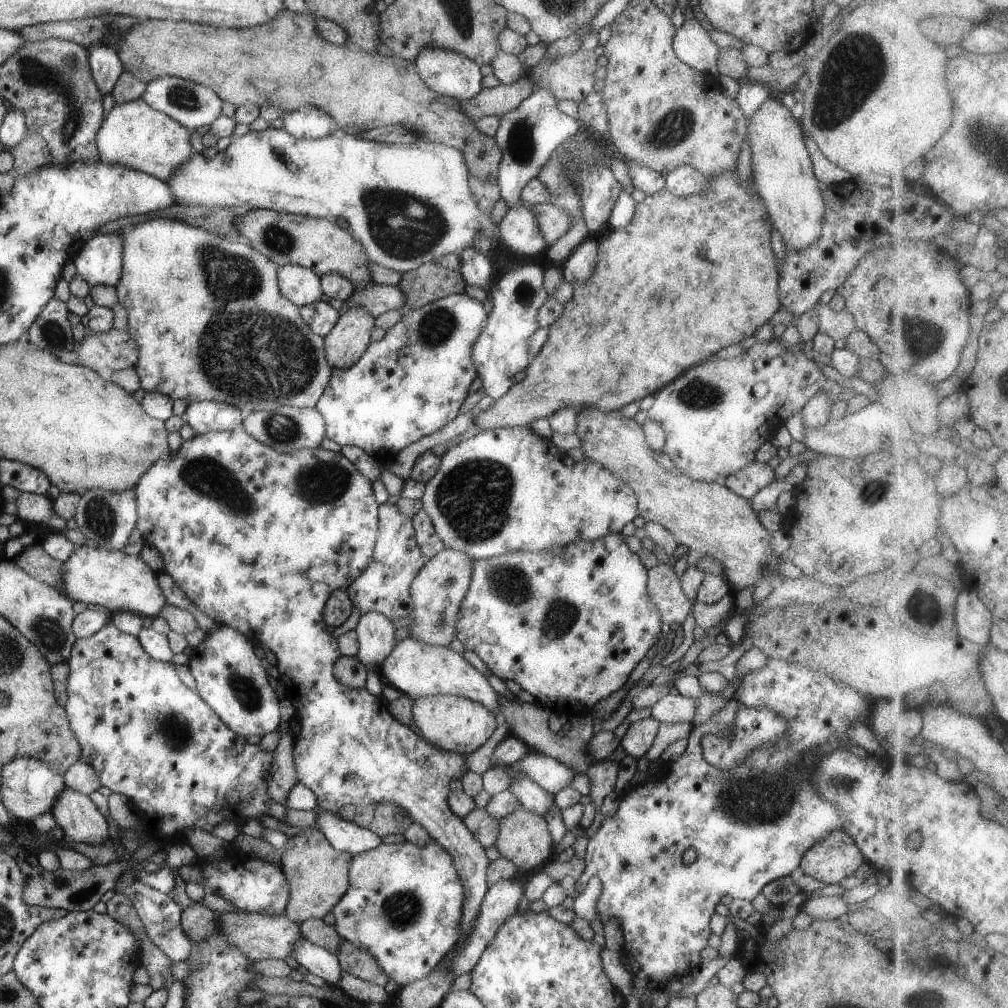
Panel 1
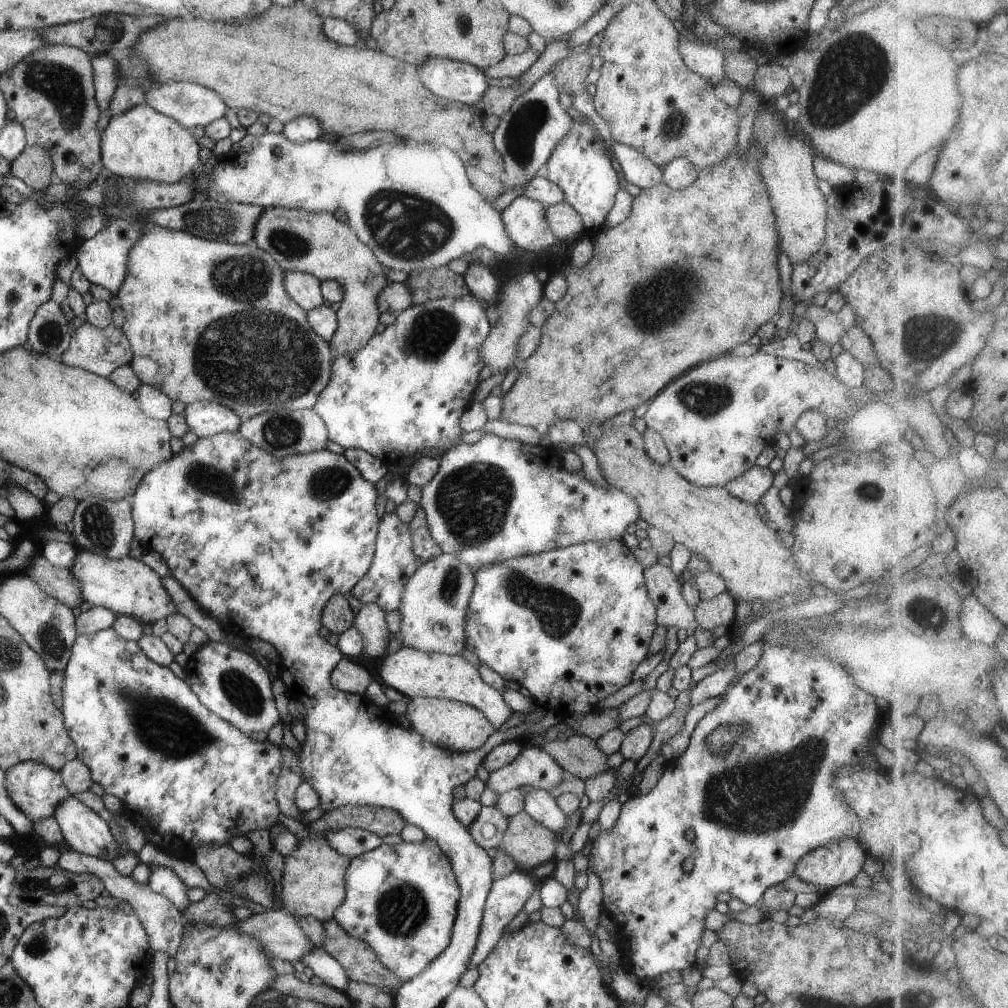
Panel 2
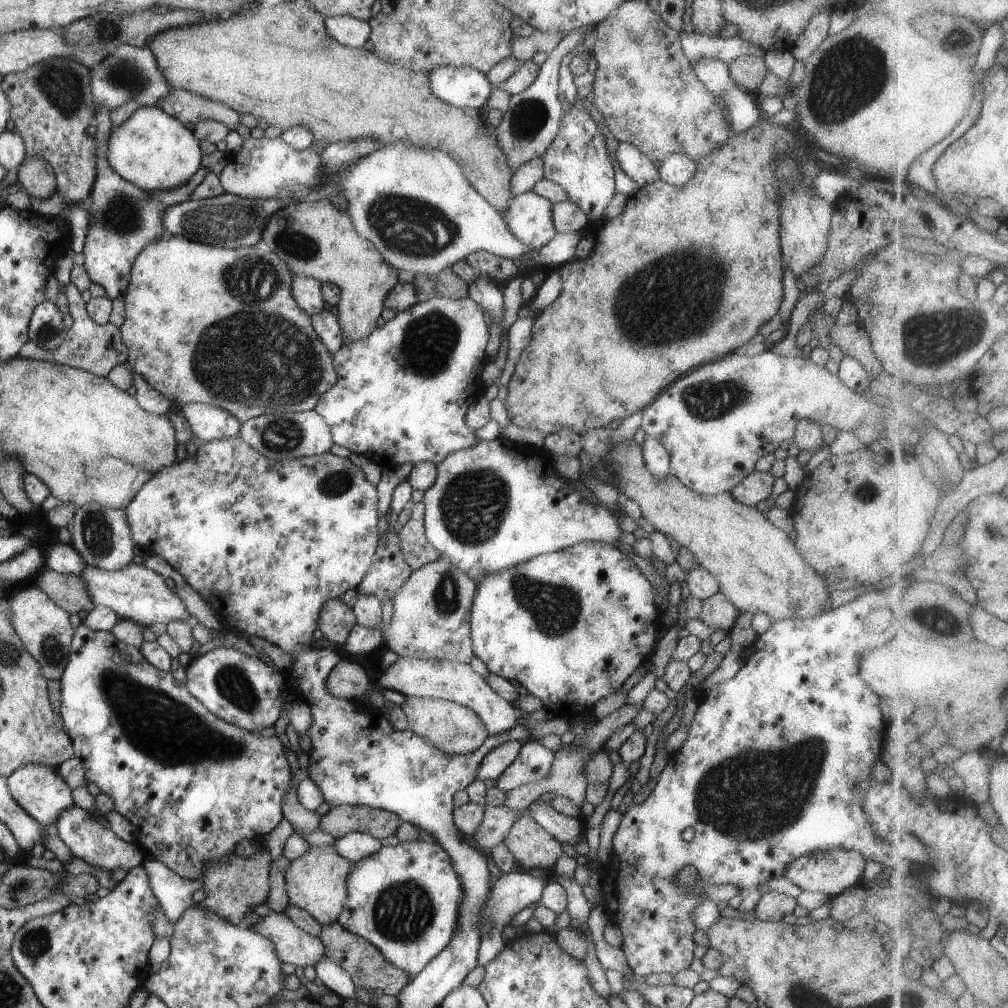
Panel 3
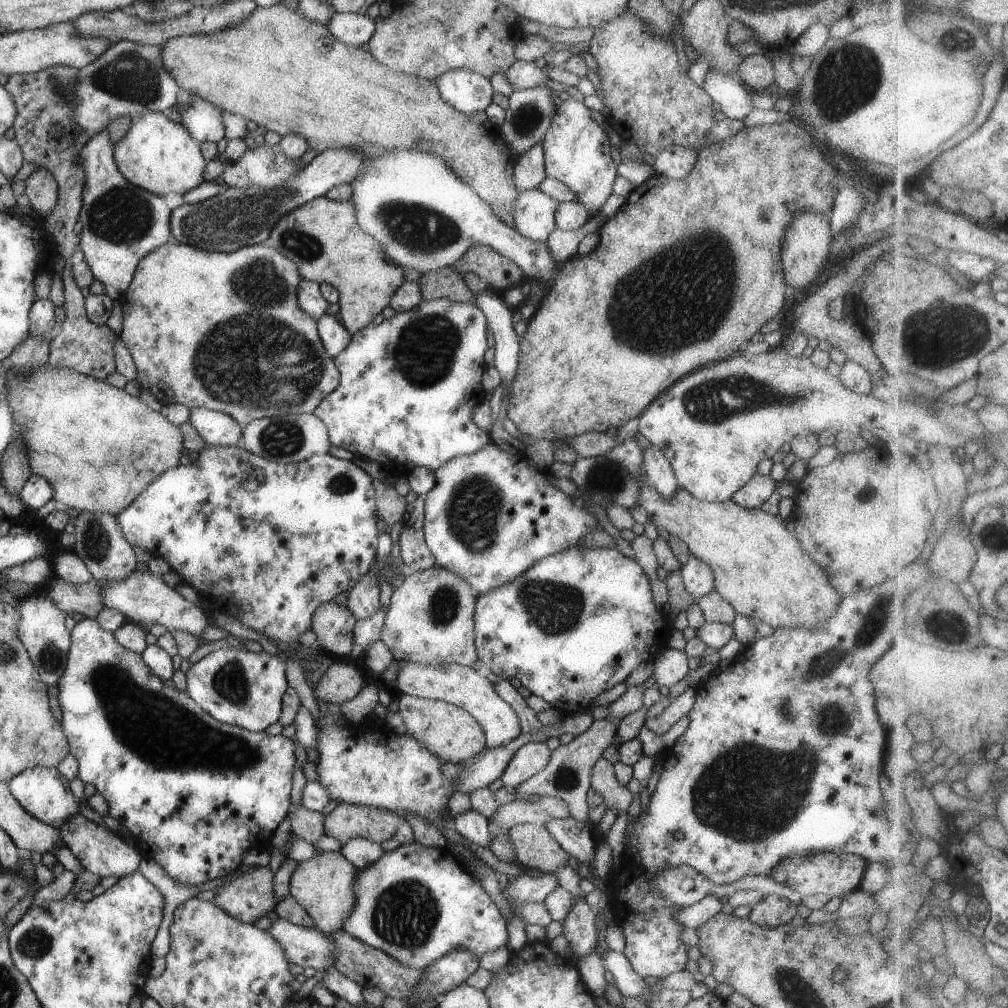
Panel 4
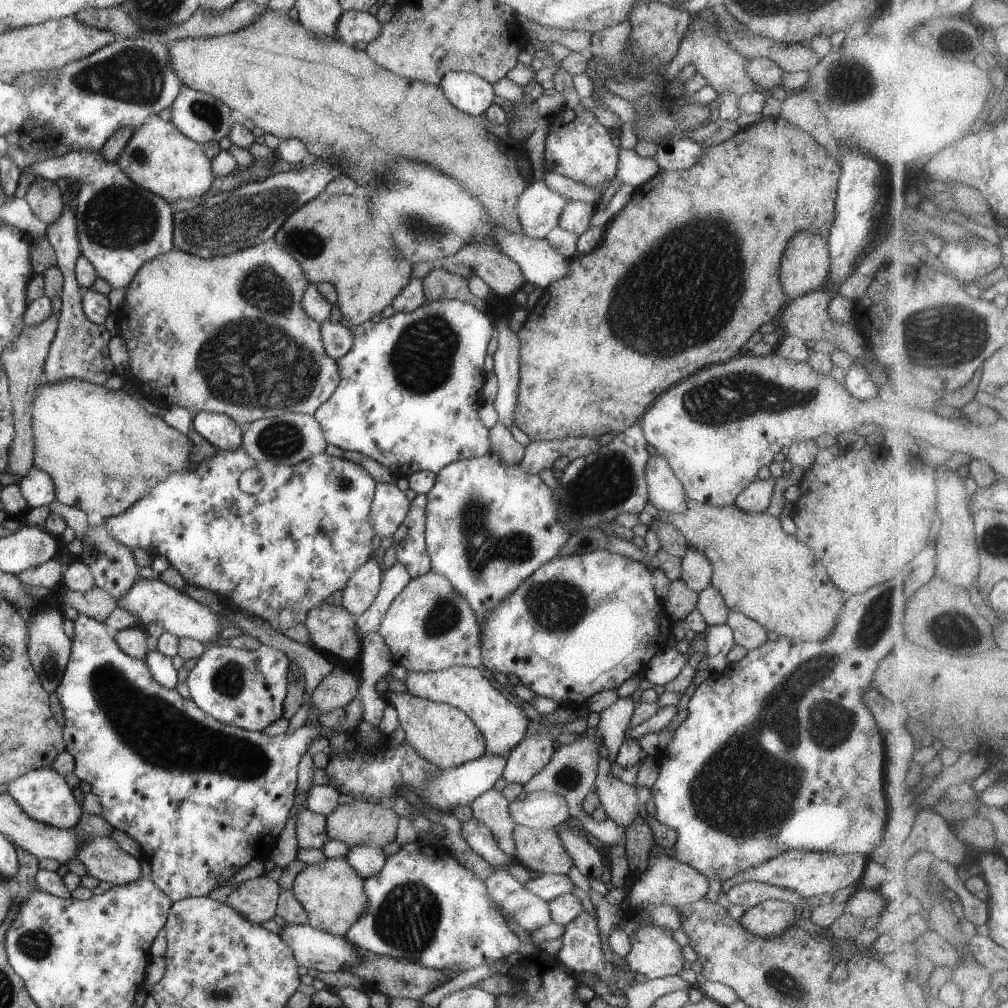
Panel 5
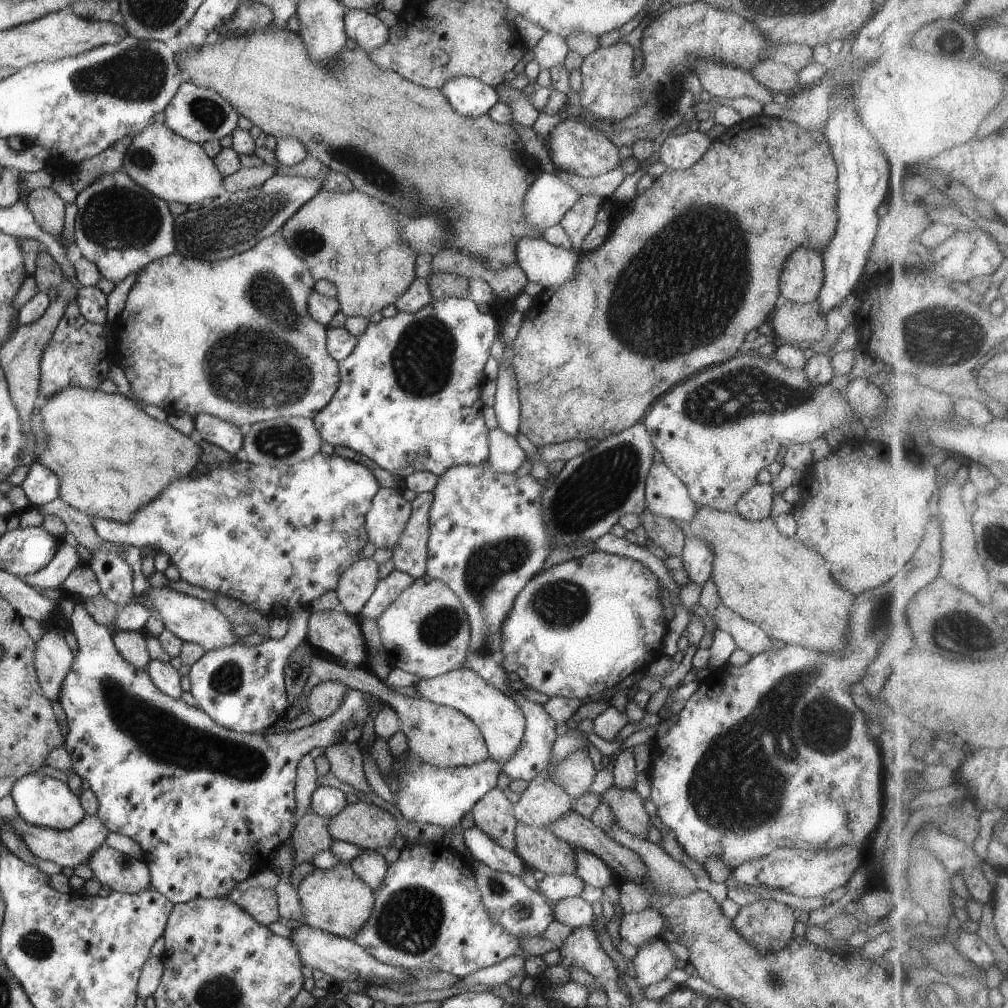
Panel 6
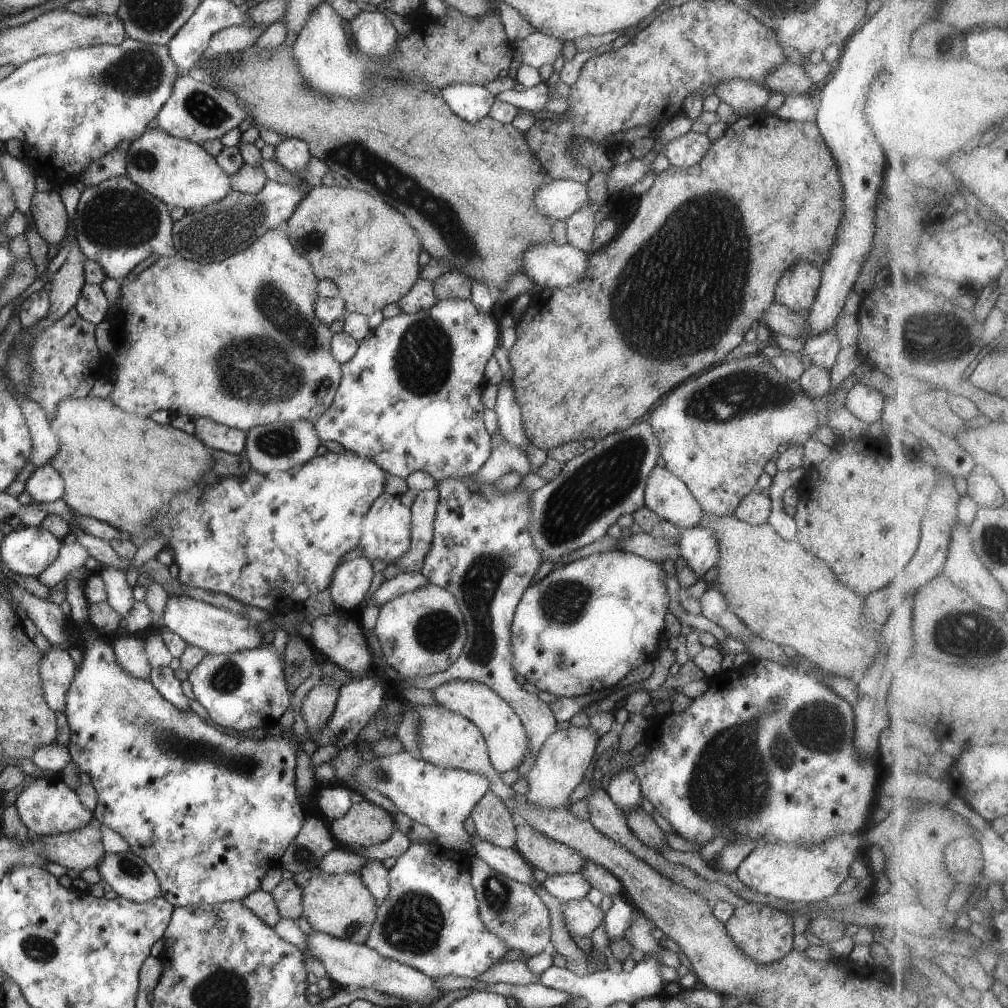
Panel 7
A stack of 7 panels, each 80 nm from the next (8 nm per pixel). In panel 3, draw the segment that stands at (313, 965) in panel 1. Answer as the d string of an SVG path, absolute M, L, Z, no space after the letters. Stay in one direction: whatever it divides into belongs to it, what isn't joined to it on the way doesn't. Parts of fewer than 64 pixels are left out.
M322 958L320 964L313 966L318 975L318 983L322 988L335 993L342 999L355 999L357 987L348 972L345 972L334 960Z

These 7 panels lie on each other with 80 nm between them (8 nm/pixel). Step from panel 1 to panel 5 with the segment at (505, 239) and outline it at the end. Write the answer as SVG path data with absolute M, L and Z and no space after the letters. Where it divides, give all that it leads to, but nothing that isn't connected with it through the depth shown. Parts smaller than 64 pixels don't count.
M544 180L527 185L517 202L522 233L531 238L545 238L559 225L560 214L568 204L570 200L548 188Z

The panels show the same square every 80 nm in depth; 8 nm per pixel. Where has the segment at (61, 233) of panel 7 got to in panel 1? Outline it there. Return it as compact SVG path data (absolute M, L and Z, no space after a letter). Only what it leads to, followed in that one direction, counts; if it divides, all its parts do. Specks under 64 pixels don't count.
M26 133L26 136L9 151L14 159L15 175L30 174L53 160L47 142L36 133Z

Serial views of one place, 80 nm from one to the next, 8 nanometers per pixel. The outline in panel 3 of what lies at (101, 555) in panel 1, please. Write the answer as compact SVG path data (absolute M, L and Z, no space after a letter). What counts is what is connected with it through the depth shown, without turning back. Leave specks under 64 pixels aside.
M86 564L81 576L86 582L86 588L92 602L100 607L113 610L121 619L138 623L142 628L150 628L153 624L168 625L173 620L188 621L194 625L197 621L188 612L185 602L166 586L165 578L156 574L146 565L128 564L122 570L100 570L96 566Z

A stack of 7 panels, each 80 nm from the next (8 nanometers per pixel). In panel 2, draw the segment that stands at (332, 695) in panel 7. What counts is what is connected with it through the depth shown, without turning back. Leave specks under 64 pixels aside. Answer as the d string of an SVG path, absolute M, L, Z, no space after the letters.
M347 657L340 659L332 670L330 678L331 683L341 691L359 695L365 694L372 680L370 673L362 664L353 662Z

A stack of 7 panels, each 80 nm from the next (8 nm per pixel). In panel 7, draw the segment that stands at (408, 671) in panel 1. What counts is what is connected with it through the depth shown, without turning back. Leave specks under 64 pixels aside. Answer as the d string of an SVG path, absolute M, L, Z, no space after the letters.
M451 680L431 690L438 705L471 720L485 738L489 759L499 772L514 770L530 750L528 737L517 712L497 692L475 680Z

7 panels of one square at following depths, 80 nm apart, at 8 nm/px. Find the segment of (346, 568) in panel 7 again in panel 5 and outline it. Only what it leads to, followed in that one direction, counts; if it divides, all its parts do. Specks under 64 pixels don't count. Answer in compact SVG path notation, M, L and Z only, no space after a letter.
M374 558L356 568L342 588L341 607L355 617L365 614L380 591L381 574L380 565Z

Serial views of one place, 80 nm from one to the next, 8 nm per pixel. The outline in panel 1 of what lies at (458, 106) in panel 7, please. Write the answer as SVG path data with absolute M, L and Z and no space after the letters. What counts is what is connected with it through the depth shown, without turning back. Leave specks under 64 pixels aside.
M424 47L419 50L413 63L426 86L429 86L439 95L463 101L464 99L471 99L483 89L481 66L463 54L436 47Z

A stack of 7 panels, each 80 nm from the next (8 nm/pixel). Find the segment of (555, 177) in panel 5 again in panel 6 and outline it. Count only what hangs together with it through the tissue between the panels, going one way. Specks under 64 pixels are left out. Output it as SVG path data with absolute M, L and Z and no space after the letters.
M621 166L599 177L579 177L566 172L554 175L582 197L599 196L601 199L612 197L612 193L627 176Z

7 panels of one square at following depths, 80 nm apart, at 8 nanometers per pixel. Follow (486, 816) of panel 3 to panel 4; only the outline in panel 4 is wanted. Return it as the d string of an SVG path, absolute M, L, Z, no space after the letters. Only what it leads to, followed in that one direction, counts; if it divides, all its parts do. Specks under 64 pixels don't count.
M540 796L535 802L513 801L504 804L496 810L494 818L490 820L488 828L492 832L492 839L500 832L507 832L515 825L534 824L546 826L550 820L562 820L570 817L568 806L564 800L550 796Z

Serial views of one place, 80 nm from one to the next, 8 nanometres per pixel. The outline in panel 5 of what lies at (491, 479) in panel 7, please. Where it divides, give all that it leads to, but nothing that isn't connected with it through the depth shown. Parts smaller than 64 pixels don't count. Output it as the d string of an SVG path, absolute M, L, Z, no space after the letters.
M499 421L489 430L489 440L491 453L498 454L498 460L502 464L520 465L525 454L525 447L512 436L502 422Z

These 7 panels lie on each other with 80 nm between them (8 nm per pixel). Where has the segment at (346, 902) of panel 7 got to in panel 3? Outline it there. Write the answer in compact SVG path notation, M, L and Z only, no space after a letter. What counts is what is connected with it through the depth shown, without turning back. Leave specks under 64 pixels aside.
M310 845L310 848L294 860L285 873L285 887L288 893L289 904L299 906L308 912L322 927L337 922L338 916L344 912L348 892L346 877L351 871L353 863L336 852L335 846L319 847Z

